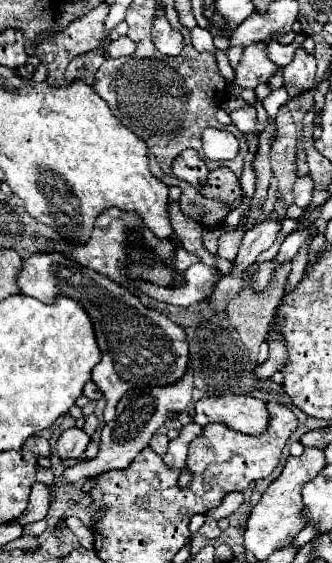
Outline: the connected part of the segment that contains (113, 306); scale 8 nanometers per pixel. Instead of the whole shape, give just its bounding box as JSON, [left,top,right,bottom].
[16,253,188,421]

